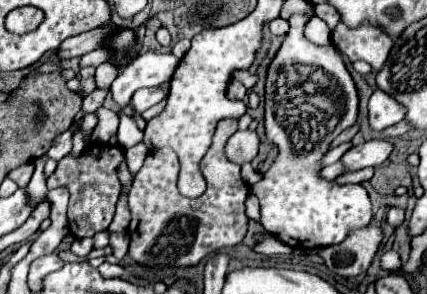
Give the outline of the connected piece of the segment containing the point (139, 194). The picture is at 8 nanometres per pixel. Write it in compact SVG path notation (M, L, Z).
M223 119L213 135L213 143L201 161L201 173L207 179L207 191L197 199L187 199L177 191L179 159L175 151L161 147L151 149L141 171L135 175L129 191L131 223L129 233L129 257L147 269L181 269L195 267L209 253L235 247L247 233L249 219L245 215L245 199L249 185L241 179L241 167L225 159L223 147L227 139L237 131L237 119Z

